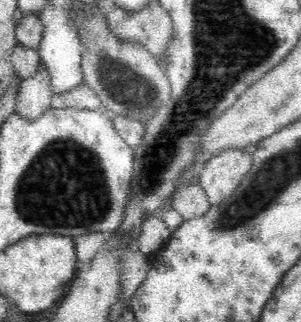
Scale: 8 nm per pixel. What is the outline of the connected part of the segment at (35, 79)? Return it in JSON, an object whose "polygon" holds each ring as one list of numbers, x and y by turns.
{"polygon":[[40,62,34,76,24,78,17,90,15,113,21,118,40,118,52,100,50,79,47,68]]}

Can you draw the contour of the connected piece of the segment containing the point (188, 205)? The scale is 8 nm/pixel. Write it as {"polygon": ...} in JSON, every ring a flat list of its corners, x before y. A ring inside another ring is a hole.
{"polygon":[[198,181,186,188,176,189,175,192,176,198,174,198,172,206,181,214,183,220,200,218,210,210,210,201]]}

